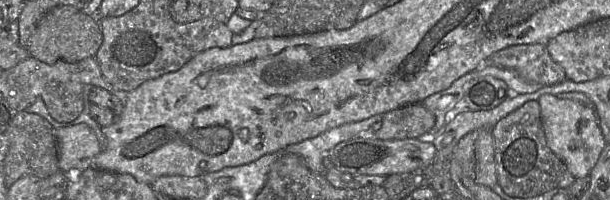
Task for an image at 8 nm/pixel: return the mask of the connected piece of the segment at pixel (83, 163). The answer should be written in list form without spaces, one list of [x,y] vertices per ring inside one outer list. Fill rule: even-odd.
[[[86,124],[57,129],[59,168],[82,172],[102,149],[94,131]]]

